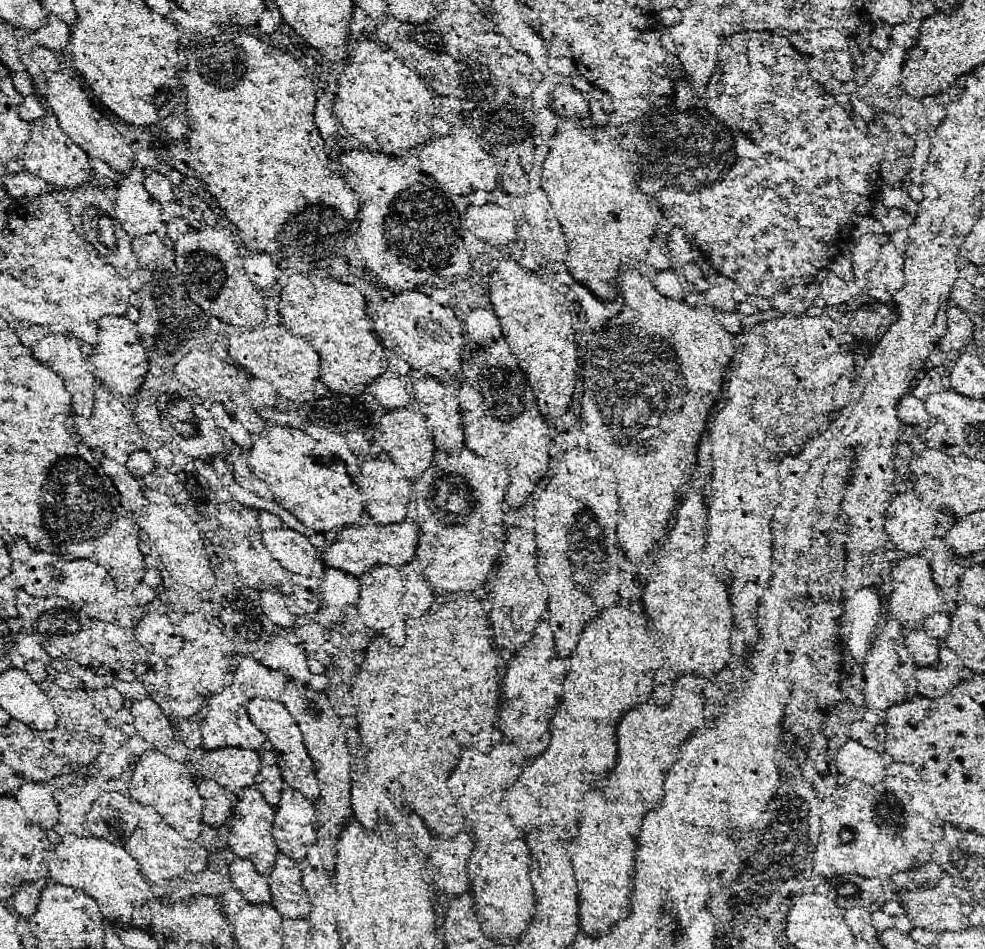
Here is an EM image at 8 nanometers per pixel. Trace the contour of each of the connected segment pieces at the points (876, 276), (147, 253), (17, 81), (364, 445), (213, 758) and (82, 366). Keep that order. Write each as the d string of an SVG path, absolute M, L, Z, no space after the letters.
M884 242L882 250L874 262L872 272L866 274L868 280L868 294L878 302L890 302L892 294L902 288L904 276L904 256L894 246L894 242Z
M144 234L144 236L136 236L132 238L132 250L138 258L138 262L142 264L150 264L156 262L164 250L162 246L162 238L156 234Z
M16 72L14 76L12 76L12 82L14 82L14 88L16 88L16 92L20 94L20 96L28 96L28 94L32 94L32 78L30 78L30 74L28 72Z
M348 432L346 434L348 446L356 456L366 456L368 454L368 440L360 432Z
M226 746L220 750L196 748L188 752L188 762L204 776L226 790L236 790L254 782L260 772L260 756L252 748Z
M48 334L40 340L34 356L40 364L56 370L56 374L62 378L64 386L68 388L70 396L72 396L72 404L74 404L74 412L82 414L82 416L90 416L94 410L94 390L96 376L92 374L92 370L81 351L82 341L73 335L62 336L62 334Z

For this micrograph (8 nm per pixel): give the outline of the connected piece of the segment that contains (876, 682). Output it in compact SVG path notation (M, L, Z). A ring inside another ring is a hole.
M882 626L880 640L876 642L874 650L868 654L862 666L862 674L866 678L862 692L864 692L868 706L882 718L884 710L890 704L904 702L904 698L908 698L916 690L914 672L916 672L916 664L904 646L904 628L902 626Z

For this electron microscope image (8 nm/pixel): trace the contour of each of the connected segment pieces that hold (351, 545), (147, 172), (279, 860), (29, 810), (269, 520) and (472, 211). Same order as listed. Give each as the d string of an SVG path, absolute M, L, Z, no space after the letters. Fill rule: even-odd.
M394 522L394 524L370 524L346 526L341 528L330 546L322 553L322 562L326 566L334 566L346 570L354 576L360 576L372 564L394 564L400 566L414 558L418 542L418 528L410 522Z
M140 168L142 174L142 186L148 190L148 194L158 200L160 204L172 200L172 184L152 168Z
M278 851L272 870L272 904L282 910L284 906L304 906L310 902L302 884L302 872L298 862Z
M26 780L20 792L16 794L16 802L24 810L28 822L44 830L50 830L58 822L58 802L50 796L50 792L44 786L36 782Z
M258 510L258 522L260 522L260 528L262 530L270 530L270 528L282 526L282 520L280 518L276 518L274 514L264 512L264 510Z
M494 202L482 206L468 206L464 210L464 226L468 234L486 240L492 246L514 240L514 214Z

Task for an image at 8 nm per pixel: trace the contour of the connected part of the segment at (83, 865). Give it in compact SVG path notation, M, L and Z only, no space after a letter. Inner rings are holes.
M64 834L54 850L54 860L48 864L48 872L56 884L92 896L100 908L100 914L110 920L128 920L150 900L150 892L136 860L122 846L112 846L112 842L104 842L100 838L78 838Z

